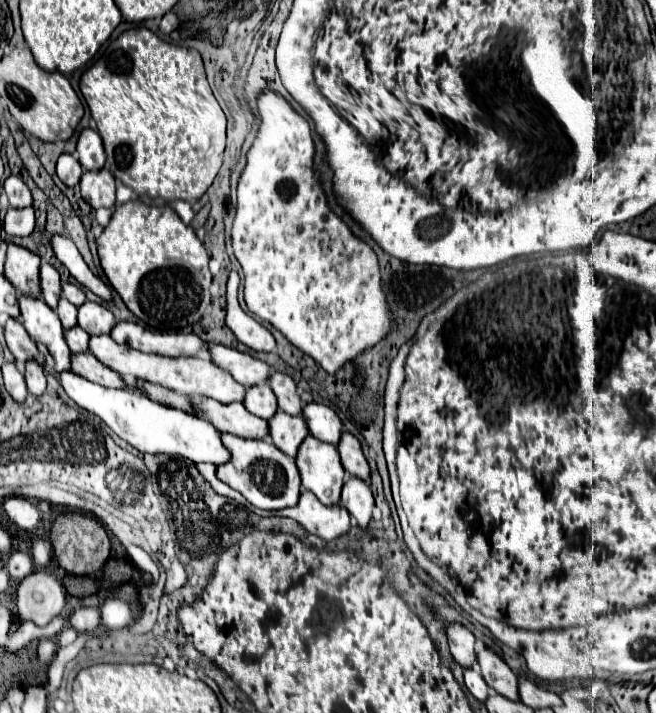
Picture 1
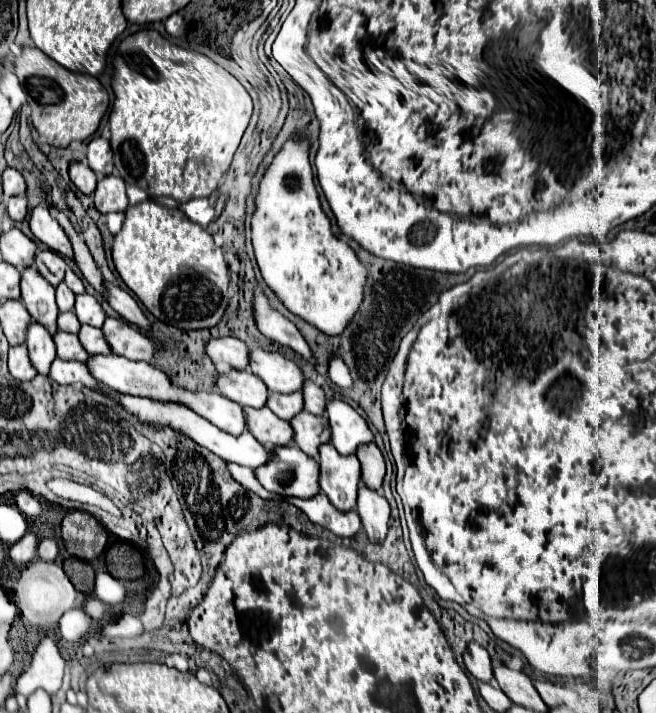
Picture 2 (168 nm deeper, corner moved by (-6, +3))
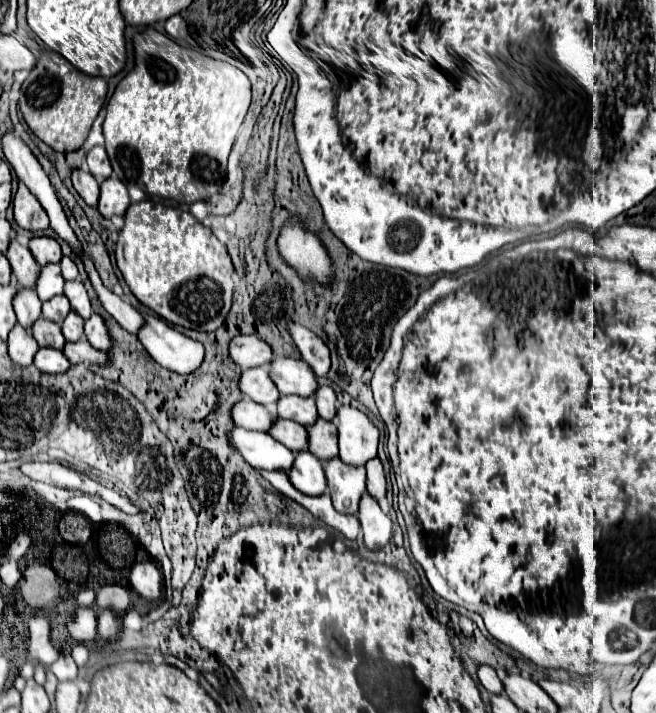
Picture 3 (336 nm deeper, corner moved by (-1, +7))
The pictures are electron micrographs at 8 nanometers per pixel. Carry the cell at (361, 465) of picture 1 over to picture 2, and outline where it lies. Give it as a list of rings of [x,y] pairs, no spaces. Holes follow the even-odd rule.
[[[367,444],[367,448],[363,448],[363,452],[359,452],[357,458],[361,460],[365,486],[371,490],[381,490],[385,476],[385,462],[381,450],[375,444]]]

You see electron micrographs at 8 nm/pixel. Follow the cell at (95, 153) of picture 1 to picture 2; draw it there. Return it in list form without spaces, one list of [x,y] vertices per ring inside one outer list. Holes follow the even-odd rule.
[[[93,138],[87,146],[87,160],[95,174],[109,176],[113,172],[113,154],[105,138]]]

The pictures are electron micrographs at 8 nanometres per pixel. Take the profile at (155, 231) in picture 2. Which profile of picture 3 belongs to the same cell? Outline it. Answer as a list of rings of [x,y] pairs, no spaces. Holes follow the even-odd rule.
[[[148,196],[144,202],[130,204],[124,214],[124,228],[116,242],[116,264],[132,294],[160,318],[212,332],[222,326],[232,304],[232,260],[226,246],[200,224],[190,212],[168,206],[154,206]]]

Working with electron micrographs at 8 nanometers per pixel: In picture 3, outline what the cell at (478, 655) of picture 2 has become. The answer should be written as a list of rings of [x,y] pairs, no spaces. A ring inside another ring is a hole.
[[[480,664],[480,666],[478,666],[478,680],[480,680],[480,684],[482,684],[488,692],[492,692],[492,694],[500,694],[500,692],[504,690],[504,686],[502,686],[502,682],[500,682],[500,678],[496,676],[496,672],[494,672],[492,666]]]

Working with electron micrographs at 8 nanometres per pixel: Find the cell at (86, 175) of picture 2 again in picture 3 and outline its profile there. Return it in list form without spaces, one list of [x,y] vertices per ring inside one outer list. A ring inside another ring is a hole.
[[[76,168],[72,170],[72,184],[76,188],[76,192],[84,198],[86,204],[90,206],[96,206],[98,204],[98,182],[94,180],[94,176],[90,176],[88,170],[82,170],[82,168]]]

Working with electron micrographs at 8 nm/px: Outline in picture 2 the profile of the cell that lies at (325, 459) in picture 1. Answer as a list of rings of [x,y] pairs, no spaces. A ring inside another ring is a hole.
[[[323,444],[319,448],[319,466],[321,466],[321,490],[327,494],[331,504],[341,512],[351,512],[357,506],[357,490],[361,482],[361,464],[357,456],[341,456]]]

